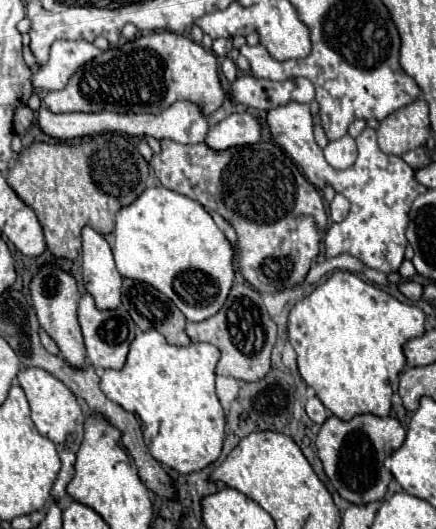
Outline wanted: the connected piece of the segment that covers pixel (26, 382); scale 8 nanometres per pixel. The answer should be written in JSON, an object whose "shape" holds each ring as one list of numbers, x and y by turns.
{"shape":[[27,368,25,372,17,374,17,380,19,380,19,386,25,390,25,396,27,396,29,406,31,406,31,418,33,418,39,434,49,438,57,446,57,452,61,458,61,470,57,474,51,496,55,500,61,500,69,480,75,474,75,458,77,458,77,450,79,450,81,440,83,440,85,414,81,410,79,400,73,396,73,392,69,392,69,388,65,388,65,384,61,384,61,380,53,378,49,372,39,370,39,368]]}

